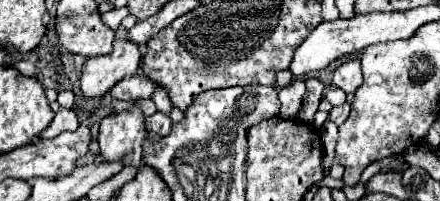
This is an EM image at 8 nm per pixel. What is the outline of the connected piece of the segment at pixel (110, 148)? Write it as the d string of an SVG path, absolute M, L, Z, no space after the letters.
M132 102L130 110L104 116L100 122L98 146L106 162L124 156L128 164L140 164L144 138L144 114L136 102Z

